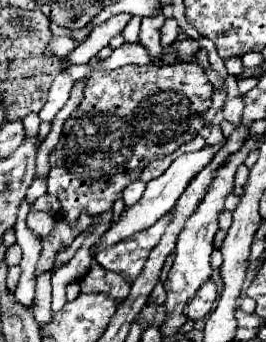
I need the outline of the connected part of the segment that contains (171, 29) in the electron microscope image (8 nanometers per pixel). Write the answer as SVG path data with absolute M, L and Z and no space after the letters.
M167 19L165 25L163 25L163 29L161 29L161 45L167 47L169 43L173 43L177 39L177 35L179 35L177 21L175 19Z

